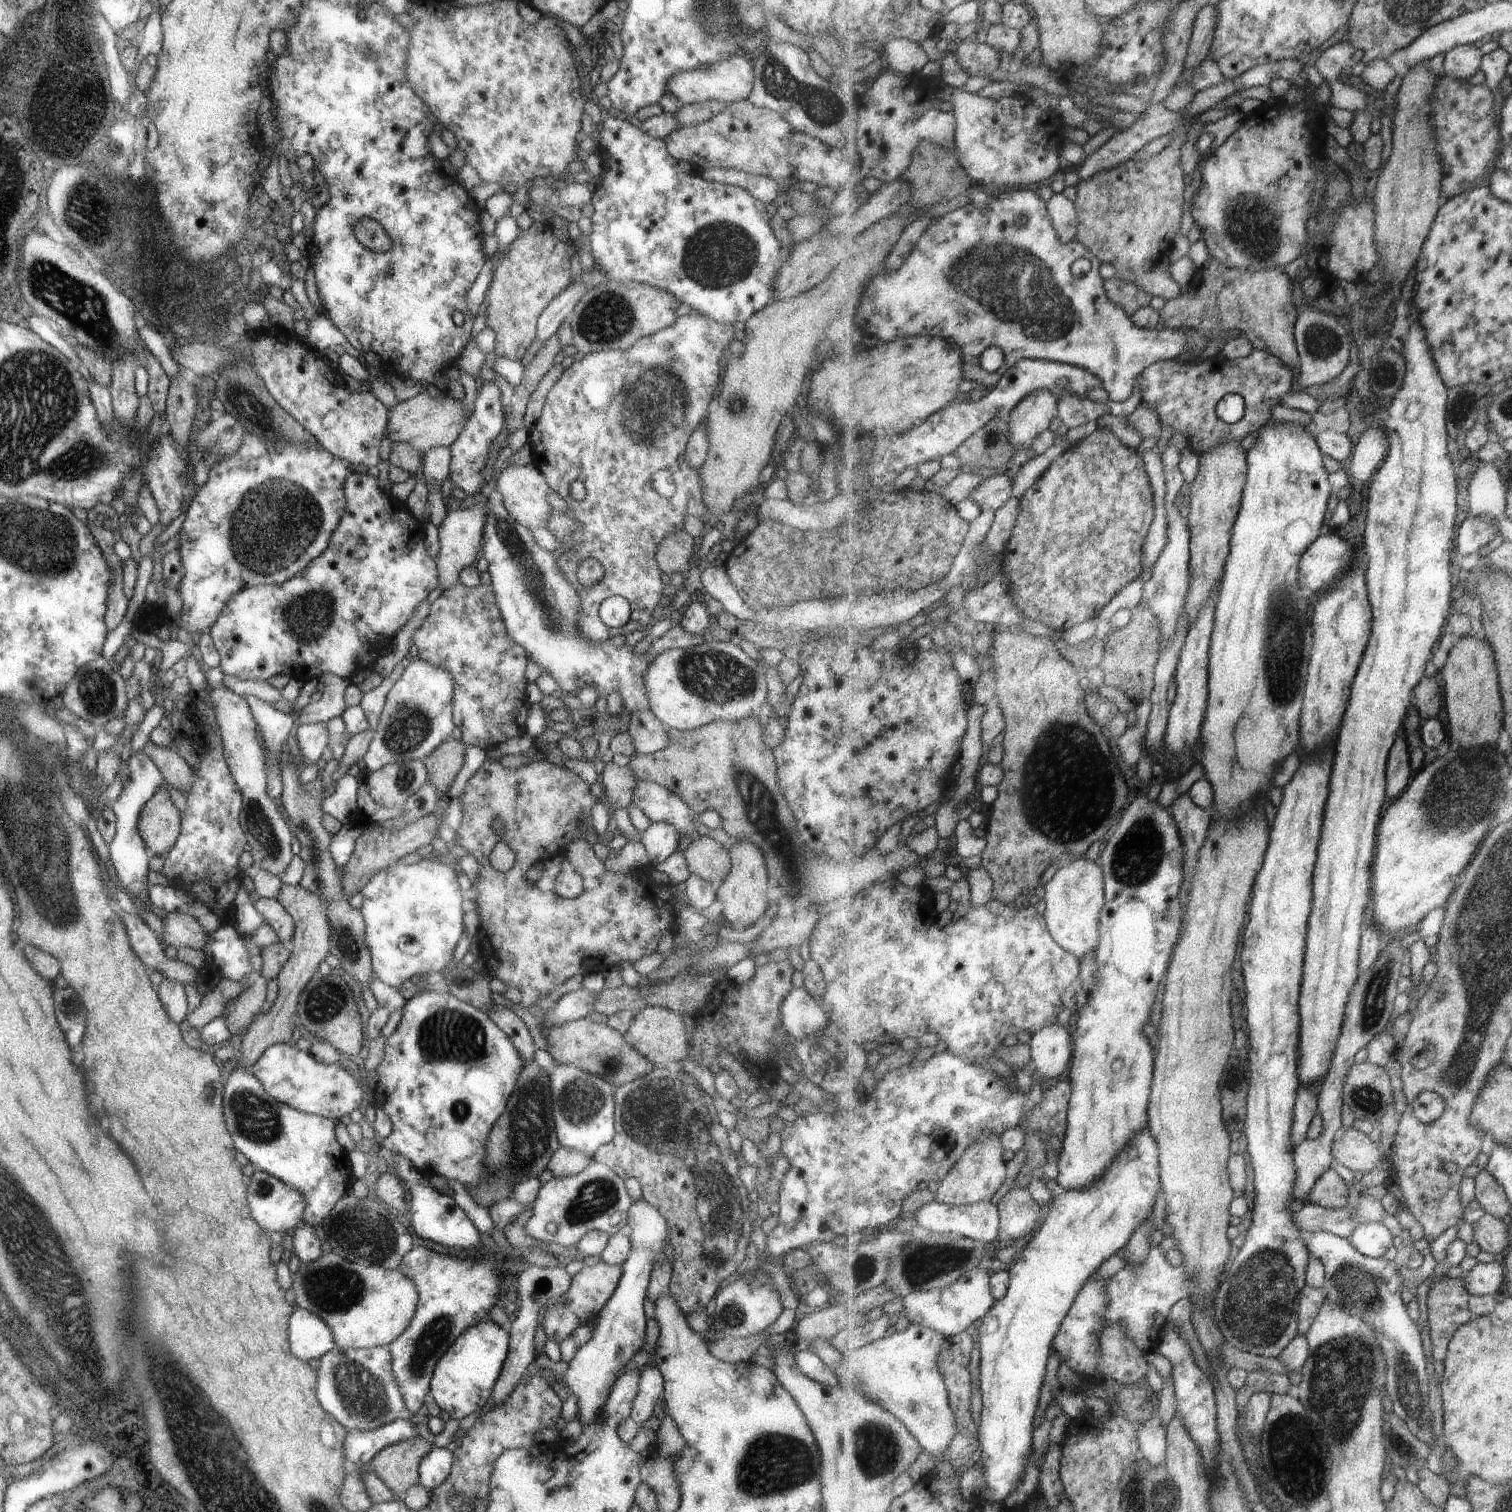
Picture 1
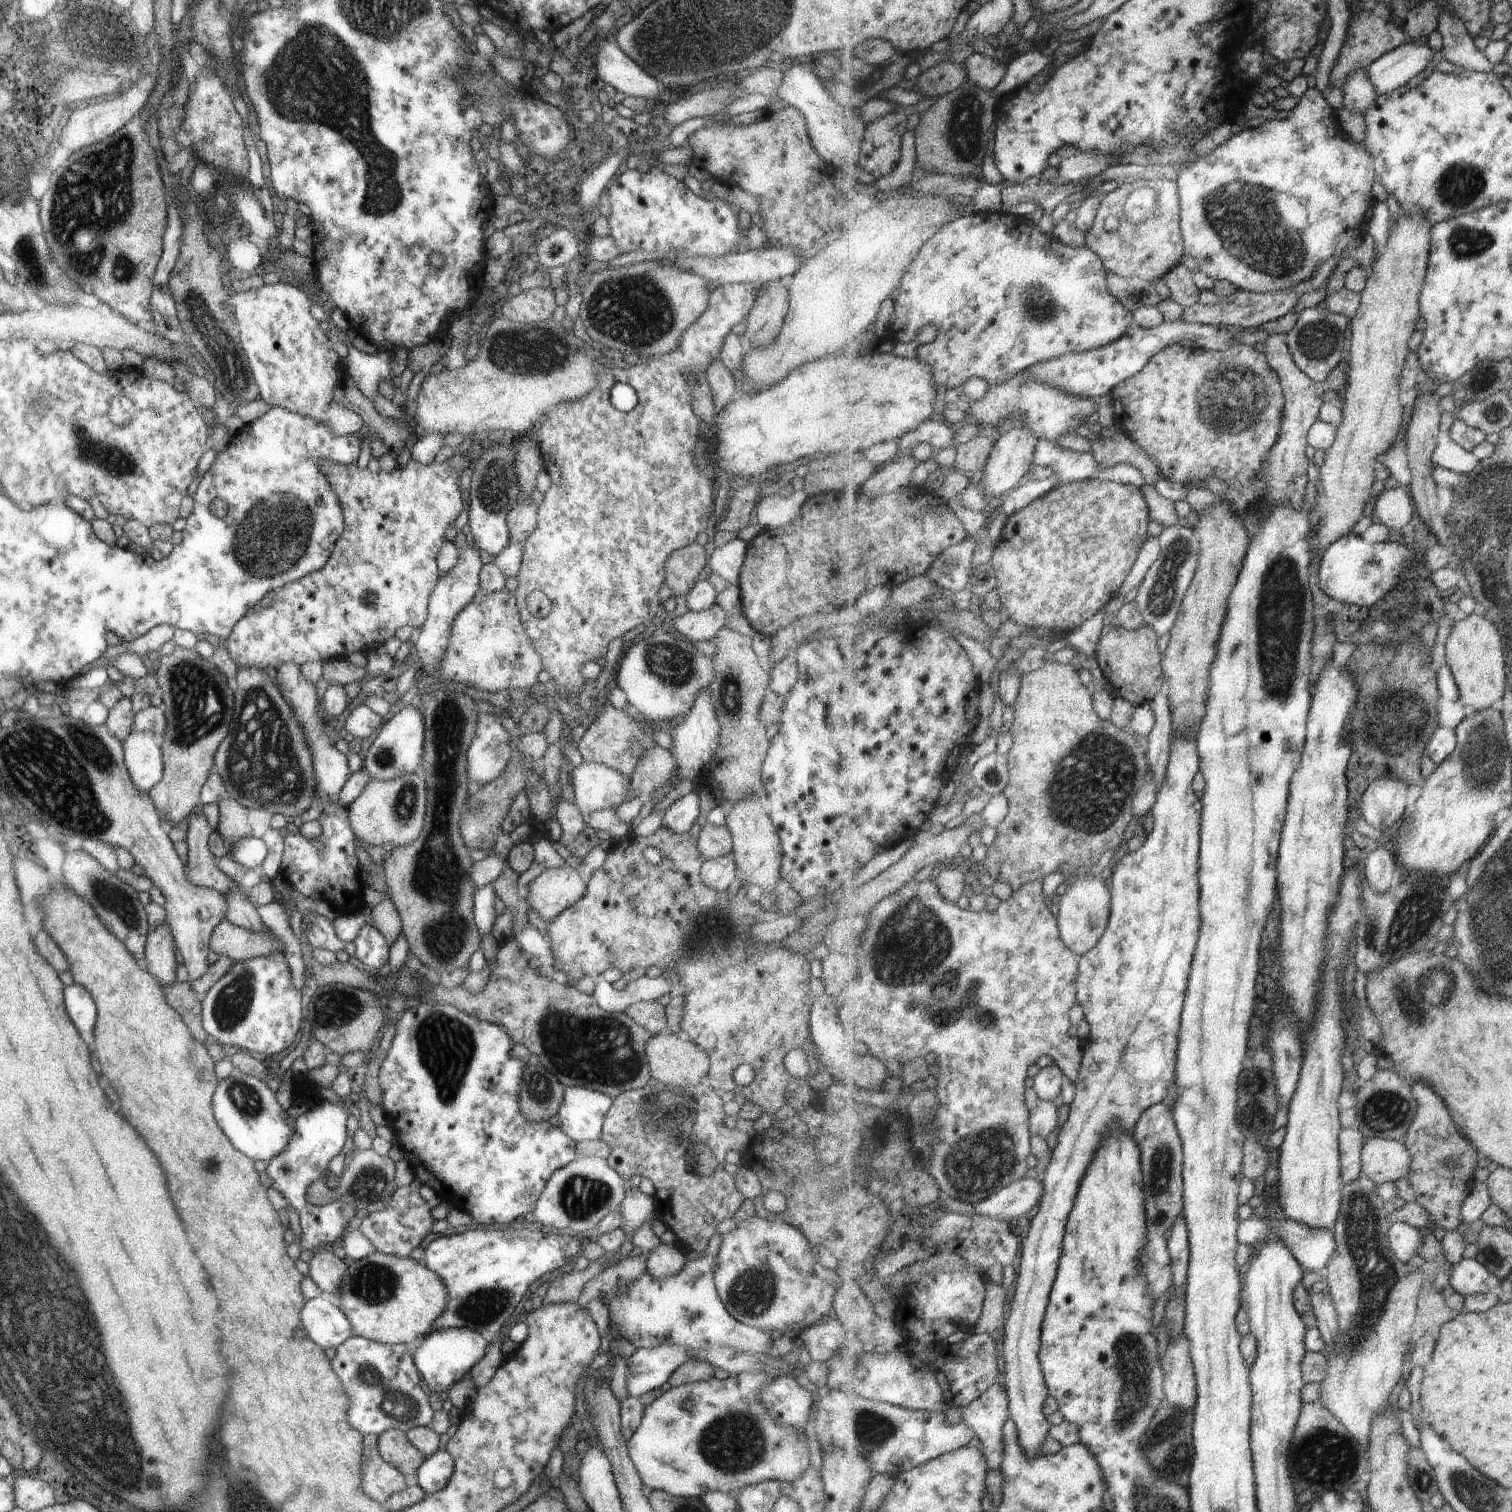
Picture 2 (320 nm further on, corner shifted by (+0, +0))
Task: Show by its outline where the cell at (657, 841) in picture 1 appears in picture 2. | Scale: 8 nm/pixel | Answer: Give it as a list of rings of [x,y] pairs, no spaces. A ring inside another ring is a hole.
[[[694,789],[689,794],[675,800],[669,808],[663,812],[661,827],[671,830],[673,834],[687,833],[694,825],[699,815],[699,798]]]

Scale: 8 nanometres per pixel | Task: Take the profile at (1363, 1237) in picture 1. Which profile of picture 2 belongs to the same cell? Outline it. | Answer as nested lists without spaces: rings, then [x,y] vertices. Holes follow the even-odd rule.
[[[1405,1222],[1393,1223],[1390,1232],[1387,1232],[1387,1238],[1391,1252],[1405,1263],[1409,1263],[1409,1260],[1417,1255],[1424,1243],[1419,1230]]]

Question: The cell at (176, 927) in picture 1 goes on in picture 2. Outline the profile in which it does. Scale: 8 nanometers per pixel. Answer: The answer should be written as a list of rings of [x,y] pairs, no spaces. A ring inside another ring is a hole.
[[[226,919],[213,928],[209,938],[209,950],[232,962],[266,957],[273,952],[282,953],[282,949],[282,943],[269,930],[249,932],[245,928],[234,926]]]

